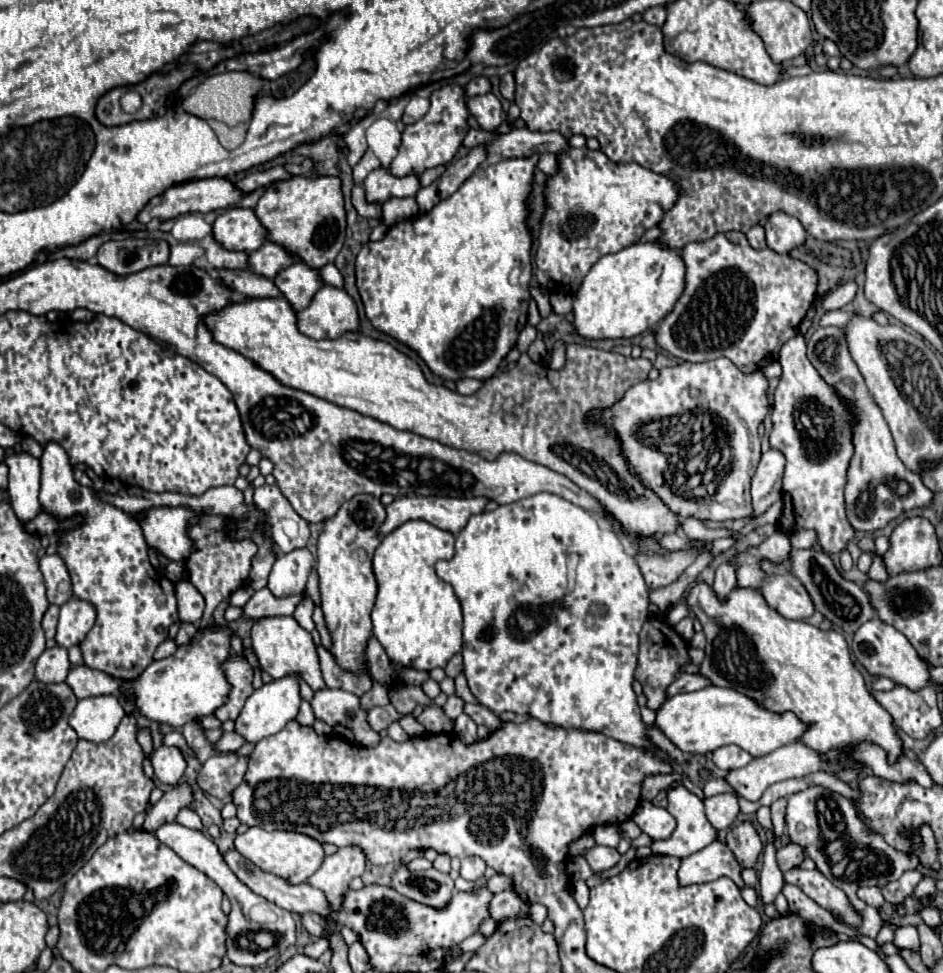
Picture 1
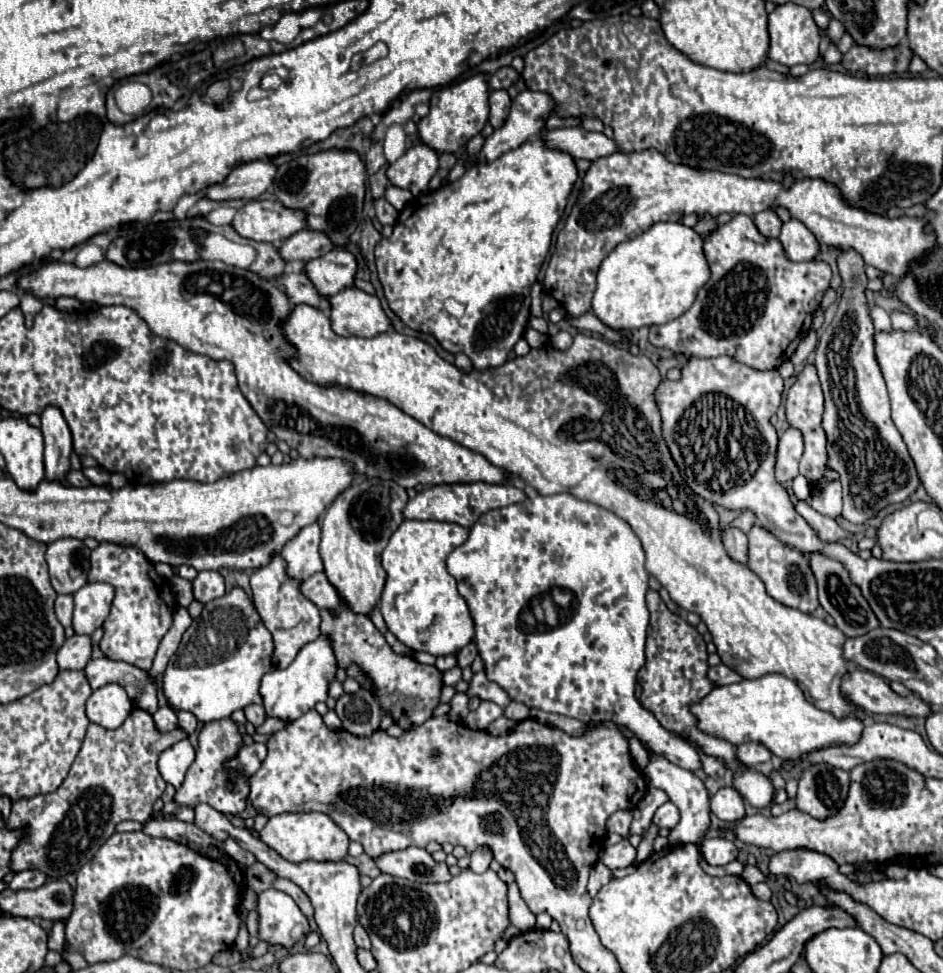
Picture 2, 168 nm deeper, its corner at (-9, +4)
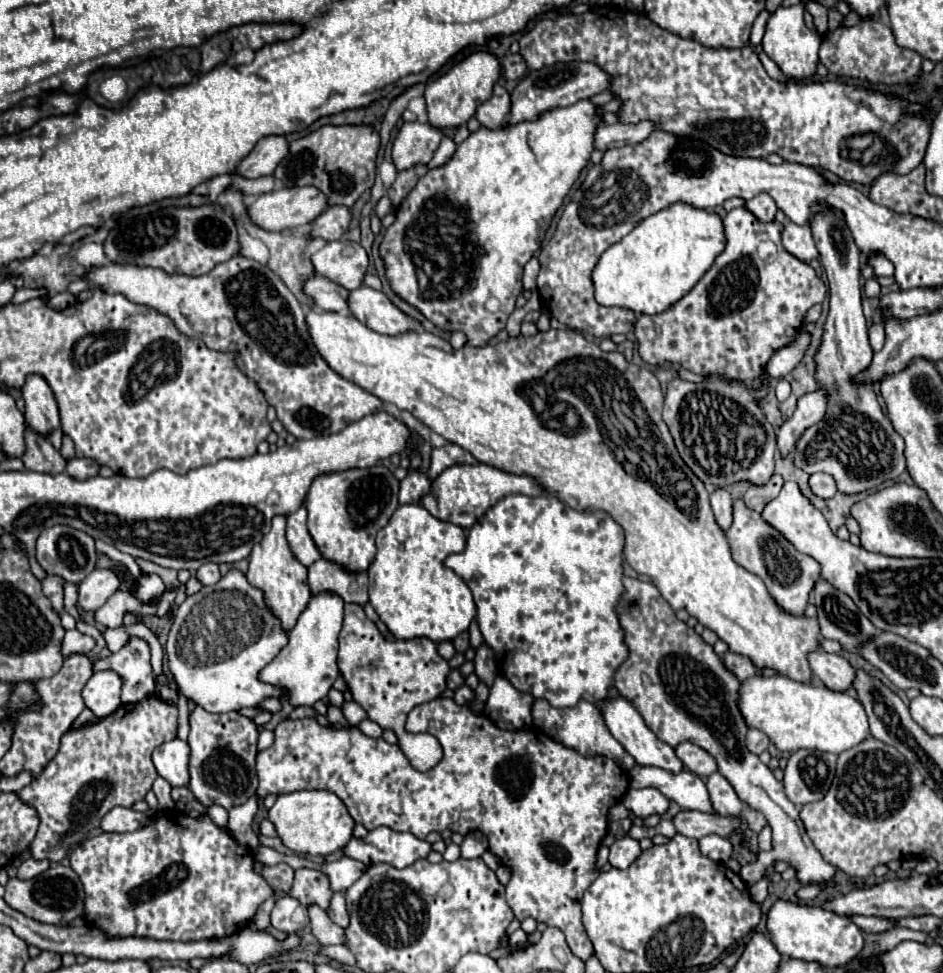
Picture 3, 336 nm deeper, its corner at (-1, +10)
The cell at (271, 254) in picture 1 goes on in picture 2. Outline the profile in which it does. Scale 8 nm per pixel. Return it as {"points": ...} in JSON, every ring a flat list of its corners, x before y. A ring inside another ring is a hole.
{"points":[[303,228,297,234,293,234,291,238,287,238,285,244,279,248,279,252,287,262,293,262,293,260,309,262,313,258,327,254,333,248,335,248,335,244,331,244,331,240,327,240,325,232,315,232,315,230]]}

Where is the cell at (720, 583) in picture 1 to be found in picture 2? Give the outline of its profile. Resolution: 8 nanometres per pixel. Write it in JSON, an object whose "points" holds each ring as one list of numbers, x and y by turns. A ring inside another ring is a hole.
{"points":[[727,528,723,532,723,544,729,556,737,562,747,562,747,534,739,528]]}

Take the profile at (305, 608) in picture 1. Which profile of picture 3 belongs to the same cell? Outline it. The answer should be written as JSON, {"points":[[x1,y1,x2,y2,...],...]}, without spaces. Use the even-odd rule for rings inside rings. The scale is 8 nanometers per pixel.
{"points":[[345,604,345,620,343,620,343,630,339,634,339,656,337,656,337,666,341,670,343,680,347,682,347,688,353,696,355,702,359,702,367,716,377,722,381,728,391,728,397,738,399,738,399,746,401,750,407,754,411,766,415,766,417,770,429,770,431,766,435,766,441,758,443,758,443,748,439,744,439,740,435,736,429,734,409,734,405,730,405,720,407,714,423,702,431,702,435,700,443,690,445,690,445,680,449,674,449,664,447,660,443,660,437,654,437,644,431,642,429,638,415,638,415,640,395,640,389,642,381,636,381,632,377,630,375,622,371,622,361,606,355,604]]}

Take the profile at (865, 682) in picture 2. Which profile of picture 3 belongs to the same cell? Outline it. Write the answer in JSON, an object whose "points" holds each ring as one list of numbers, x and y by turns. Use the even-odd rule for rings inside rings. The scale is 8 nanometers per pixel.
{"points":[[813,652,809,654,809,664,813,674,823,682,825,688,833,692,847,692,853,688,857,670,839,654]]}

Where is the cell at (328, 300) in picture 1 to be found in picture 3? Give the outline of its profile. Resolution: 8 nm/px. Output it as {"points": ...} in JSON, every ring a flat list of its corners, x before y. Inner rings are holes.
{"points":[[361,286,357,290,349,292,347,298,349,312,355,316,361,324,367,328,379,332,379,334,401,334,409,330,419,330,419,322,403,314,399,308,395,308,389,298,373,288]]}

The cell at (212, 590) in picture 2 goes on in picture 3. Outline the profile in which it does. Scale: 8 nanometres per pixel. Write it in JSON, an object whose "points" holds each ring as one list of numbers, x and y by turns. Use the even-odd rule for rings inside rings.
{"points":[[213,562,203,564,203,566,195,572,195,576,197,576,197,580,199,580,203,586,213,586,213,584,217,584,219,578,221,578,221,574,219,574,219,566,213,564]]}

